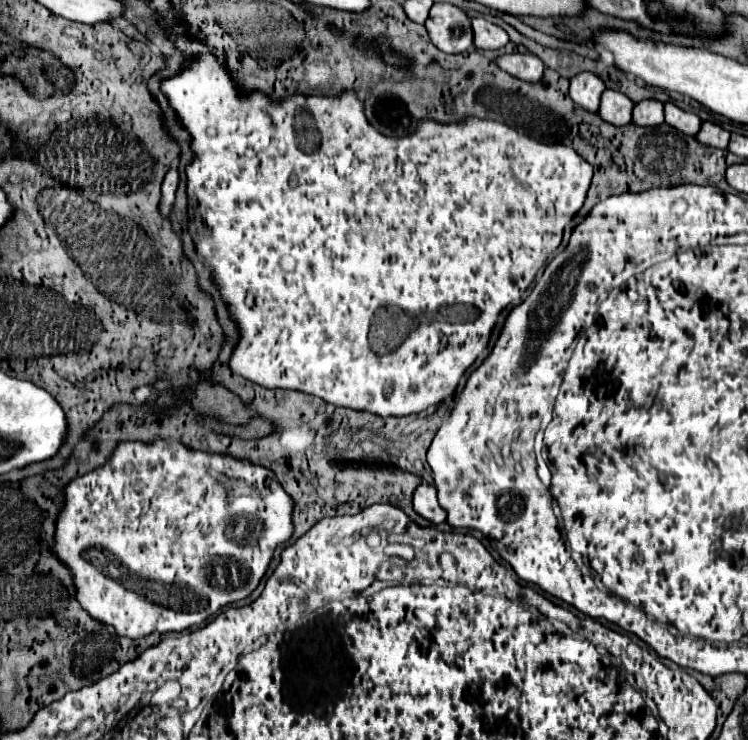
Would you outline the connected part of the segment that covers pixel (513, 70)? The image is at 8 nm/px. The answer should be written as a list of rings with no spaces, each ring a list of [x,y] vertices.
[[[534,53],[500,55],[496,59],[496,63],[506,73],[510,73],[510,75],[514,75],[518,79],[524,79],[524,81],[538,81],[542,77],[542,71],[544,71],[544,63]]]

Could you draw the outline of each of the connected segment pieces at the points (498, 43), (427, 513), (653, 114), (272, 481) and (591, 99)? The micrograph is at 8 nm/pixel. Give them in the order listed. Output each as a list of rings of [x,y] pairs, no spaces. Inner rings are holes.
[[[482,17],[472,19],[472,31],[474,31],[474,45],[478,49],[500,49],[508,43],[508,33]]]
[[[422,481],[414,491],[414,511],[436,525],[446,521],[446,511],[436,499],[436,487],[426,481]]]
[[[644,99],[634,105],[632,121],[640,127],[654,127],[664,123],[664,105],[656,99]]]
[[[152,439],[150,443],[118,443],[118,447],[112,451],[110,461],[106,461],[104,465],[96,467],[86,475],[72,479],[62,489],[62,497],[64,501],[56,519],[56,533],[52,545],[54,557],[70,569],[80,607],[88,611],[88,615],[94,621],[112,625],[118,637],[130,637],[130,639],[146,637],[156,631],[164,633],[164,631],[190,629],[194,625],[204,623],[224,605],[248,599],[252,591],[258,587],[264,573],[268,571],[276,545],[286,543],[294,533],[292,513],[296,503],[282,489],[282,485],[278,483],[276,475],[270,469],[250,463],[248,459],[234,459],[232,455],[210,455],[206,451],[190,451],[188,447],[182,447],[182,443],[174,443],[174,439]]]
[[[578,73],[570,79],[570,97],[576,105],[588,109],[588,111],[598,111],[600,105],[600,95],[606,89],[604,81],[594,75],[594,73]]]

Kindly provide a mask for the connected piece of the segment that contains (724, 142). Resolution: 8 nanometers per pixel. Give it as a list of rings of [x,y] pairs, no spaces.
[[[704,121],[696,139],[704,145],[710,145],[710,147],[718,147],[718,149],[726,149],[728,147],[728,141],[730,141],[730,133],[726,129],[722,129],[720,125],[714,125],[710,121]]]

